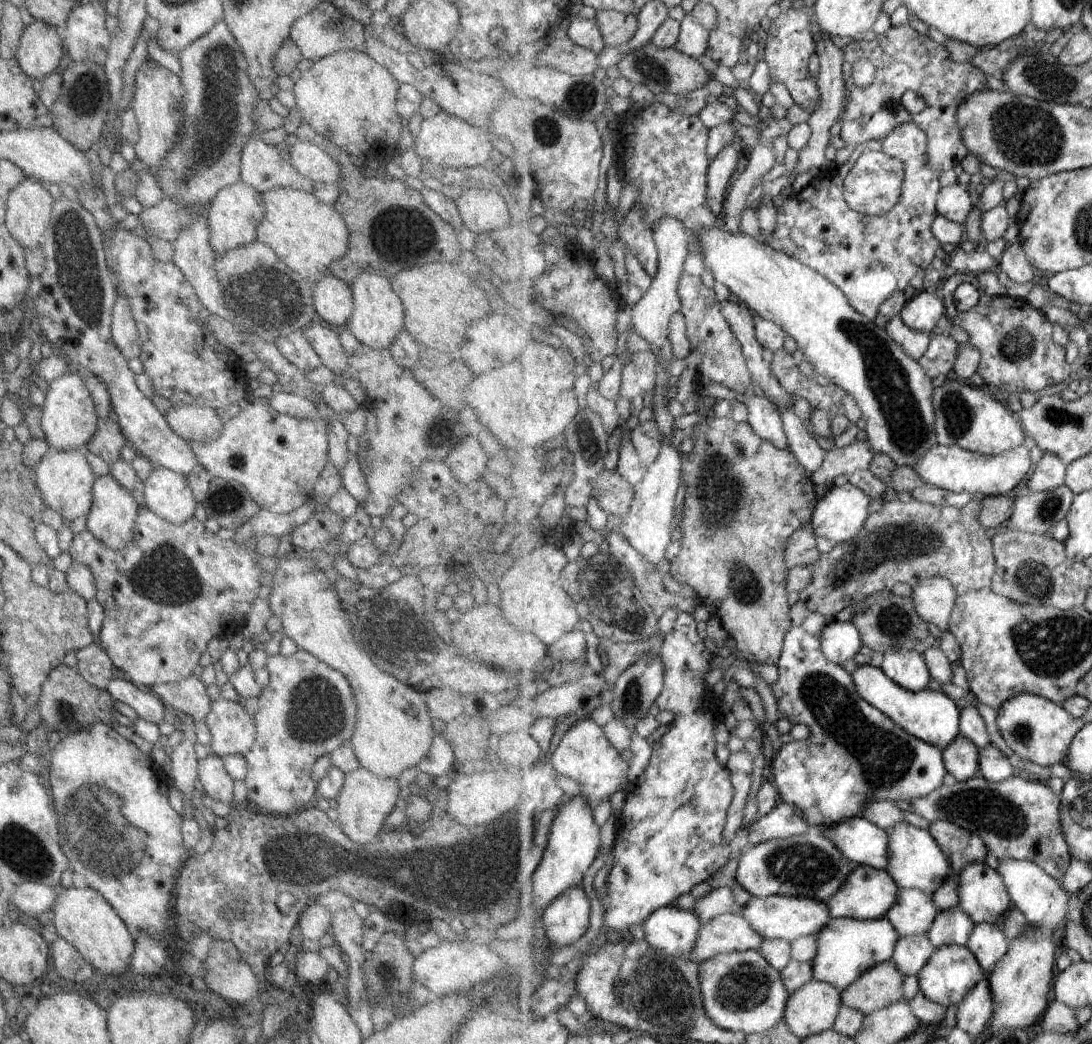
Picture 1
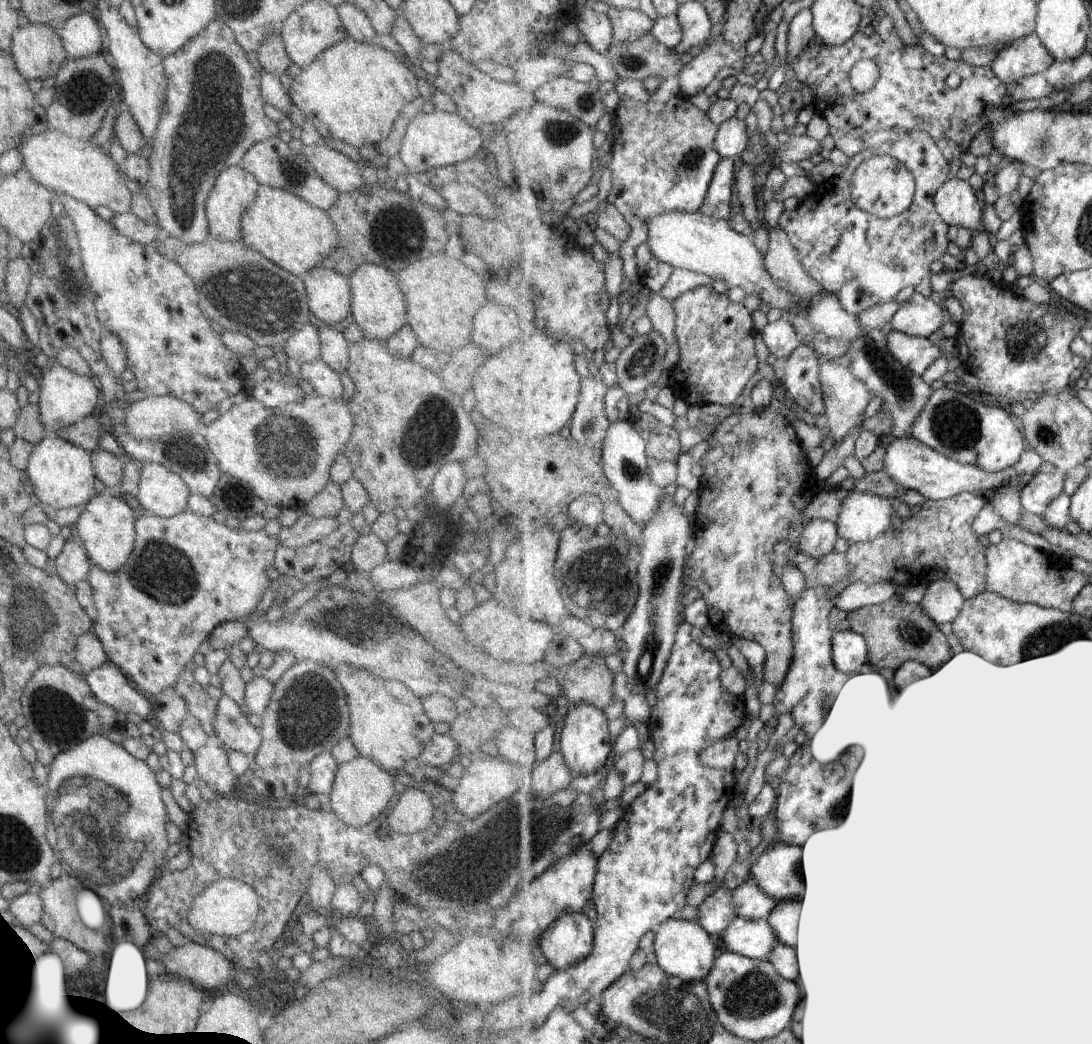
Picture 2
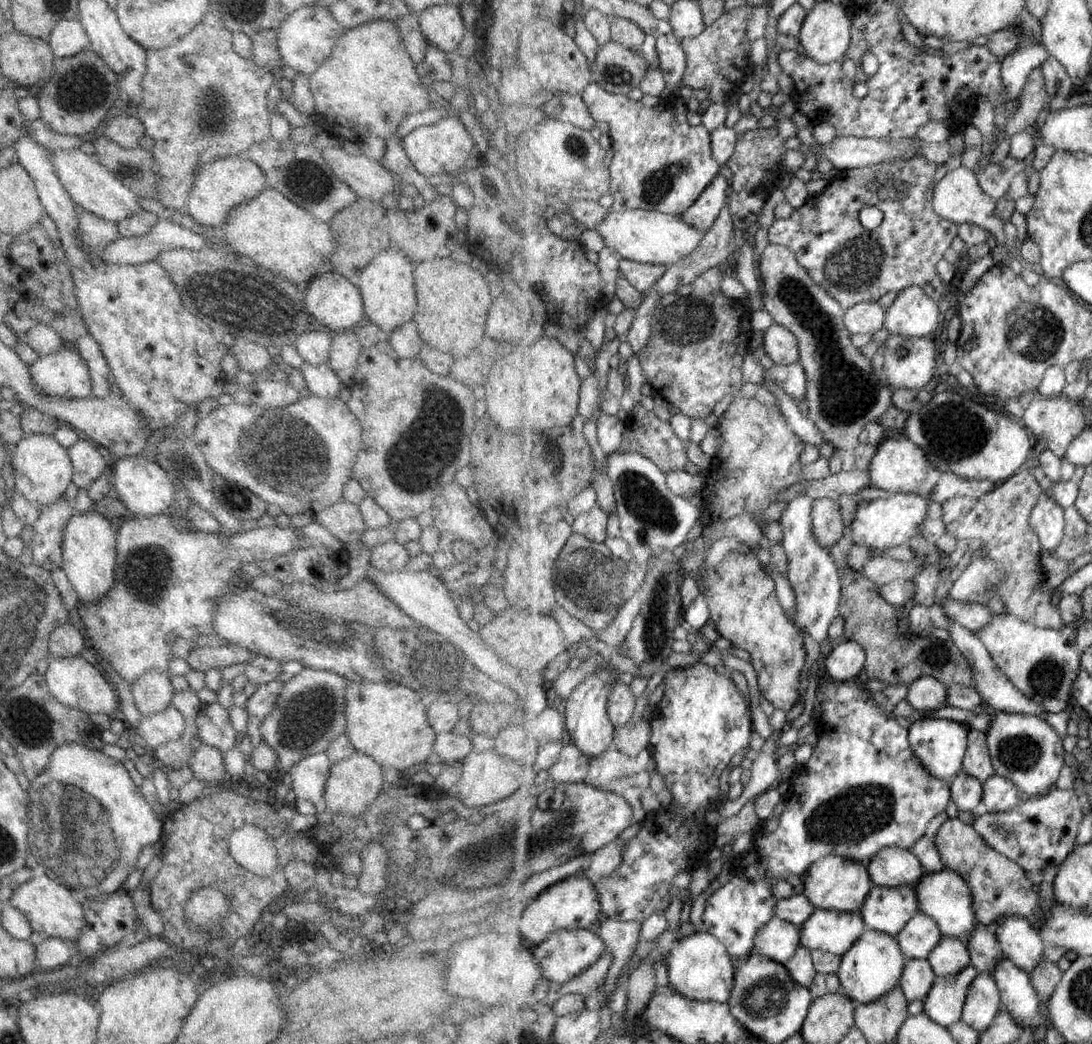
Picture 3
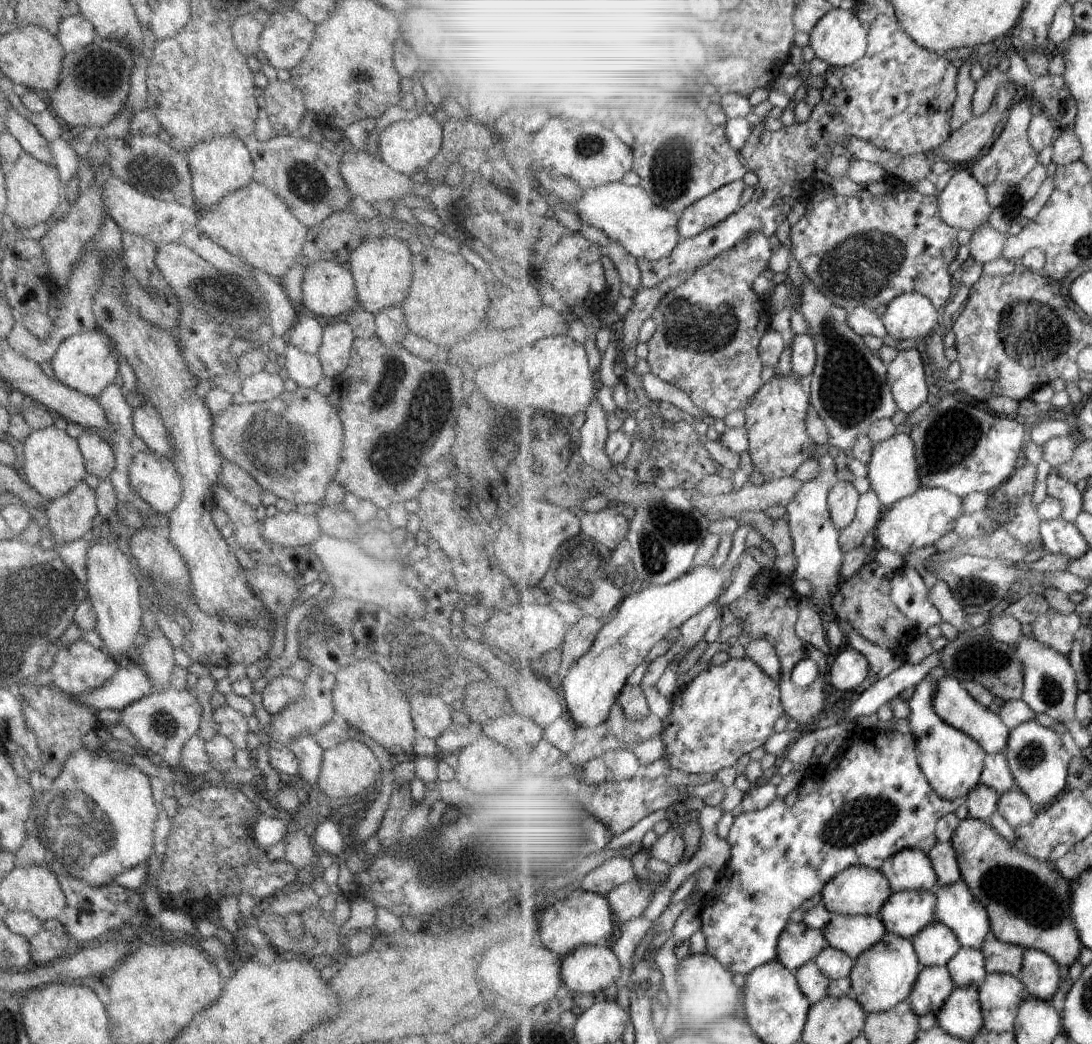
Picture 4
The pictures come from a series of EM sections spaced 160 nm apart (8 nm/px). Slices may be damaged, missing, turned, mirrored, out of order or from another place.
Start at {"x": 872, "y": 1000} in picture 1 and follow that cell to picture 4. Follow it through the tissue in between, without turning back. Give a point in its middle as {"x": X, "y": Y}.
{"x": 894, "y": 1030}

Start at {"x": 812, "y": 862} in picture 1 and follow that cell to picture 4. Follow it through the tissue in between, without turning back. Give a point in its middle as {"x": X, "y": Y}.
{"x": 858, "y": 891}

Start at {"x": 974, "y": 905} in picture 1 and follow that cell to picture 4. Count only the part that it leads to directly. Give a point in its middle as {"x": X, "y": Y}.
{"x": 1041, "y": 976}

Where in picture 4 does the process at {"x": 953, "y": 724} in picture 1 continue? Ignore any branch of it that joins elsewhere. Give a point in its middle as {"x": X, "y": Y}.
{"x": 953, "y": 762}

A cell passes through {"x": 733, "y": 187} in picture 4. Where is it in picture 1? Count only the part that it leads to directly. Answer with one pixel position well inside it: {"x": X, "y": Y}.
{"x": 721, "y": 169}

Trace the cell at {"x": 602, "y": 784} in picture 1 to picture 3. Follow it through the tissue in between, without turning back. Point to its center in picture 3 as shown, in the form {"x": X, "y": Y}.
{"x": 588, "y": 720}

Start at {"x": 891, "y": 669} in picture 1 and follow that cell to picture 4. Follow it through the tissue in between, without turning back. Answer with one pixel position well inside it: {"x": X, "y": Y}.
{"x": 955, "y": 705}

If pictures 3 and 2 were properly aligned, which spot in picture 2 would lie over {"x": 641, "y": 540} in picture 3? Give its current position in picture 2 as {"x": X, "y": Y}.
{"x": 648, "y": 535}

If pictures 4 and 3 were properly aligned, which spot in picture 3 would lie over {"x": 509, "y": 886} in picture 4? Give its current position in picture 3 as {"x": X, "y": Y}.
{"x": 500, "y": 887}

